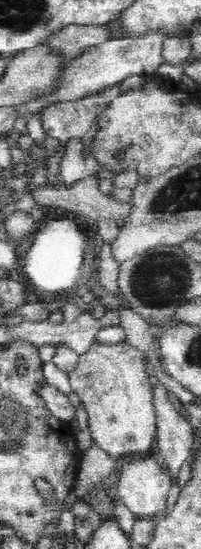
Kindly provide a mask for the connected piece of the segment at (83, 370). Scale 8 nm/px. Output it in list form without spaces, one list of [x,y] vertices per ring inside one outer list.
[[[128,342],[116,345],[94,344],[84,355],[79,356],[78,365],[69,375],[72,391],[81,399],[88,416],[88,425],[93,441],[104,449],[111,459],[118,461],[123,458],[138,460],[146,455],[157,438],[156,410],[153,389],[155,383],[147,371],[148,363],[145,356]]]

